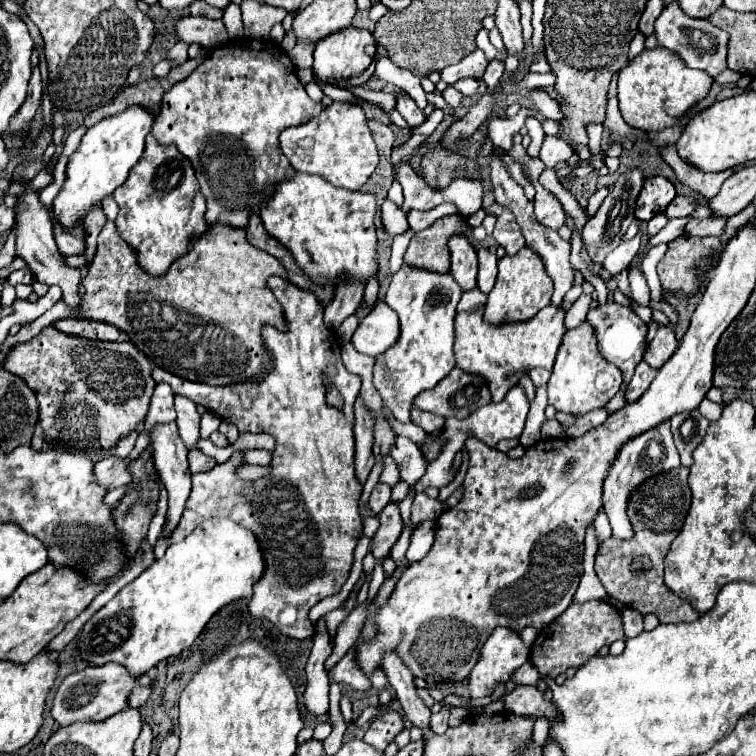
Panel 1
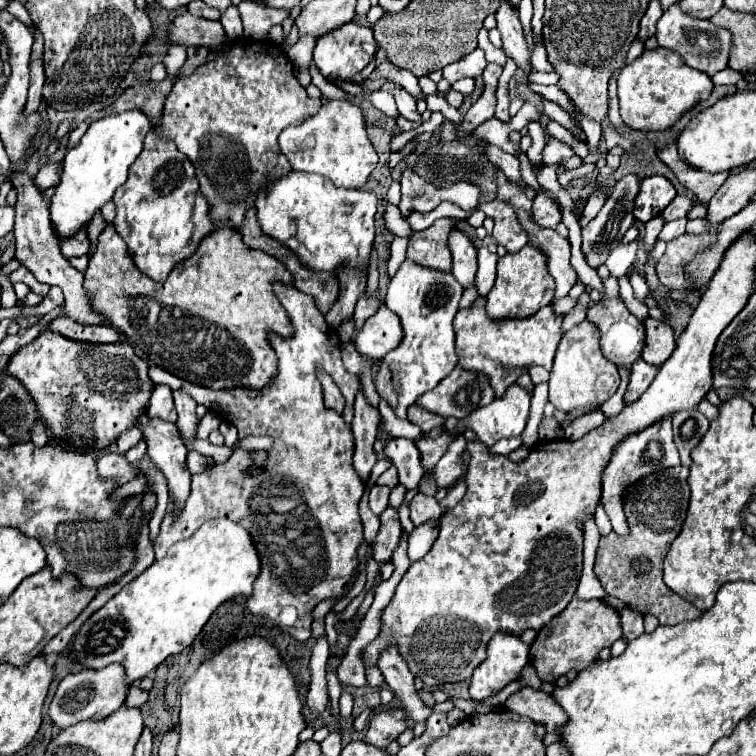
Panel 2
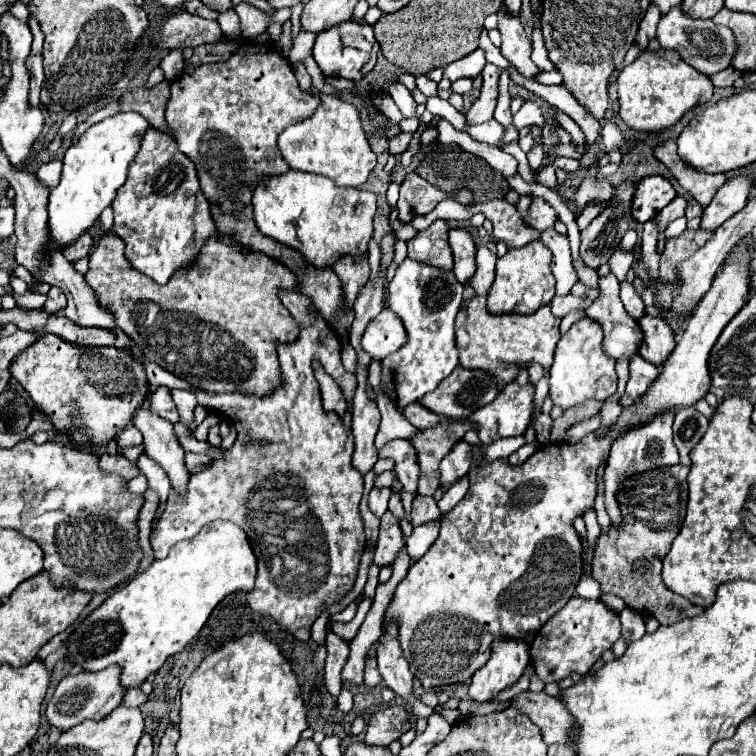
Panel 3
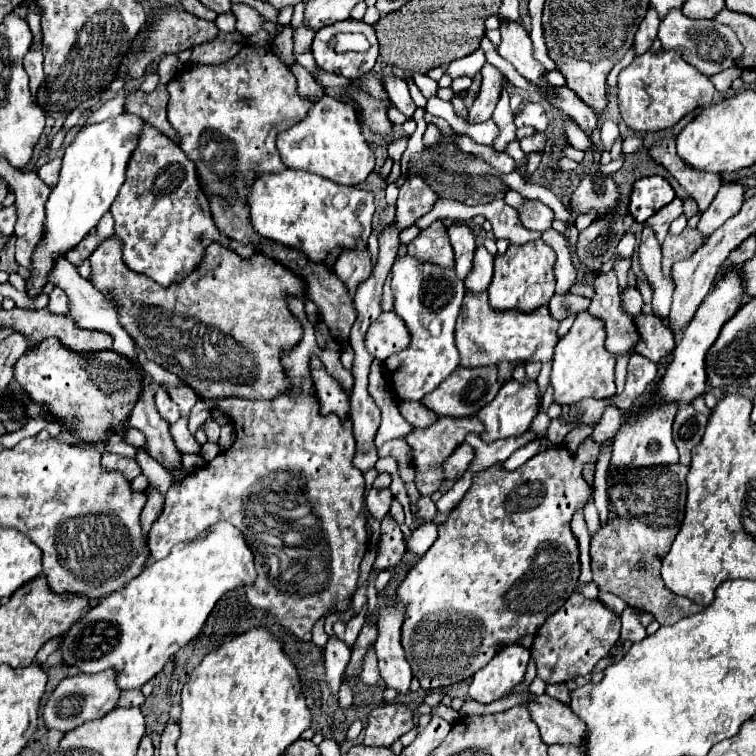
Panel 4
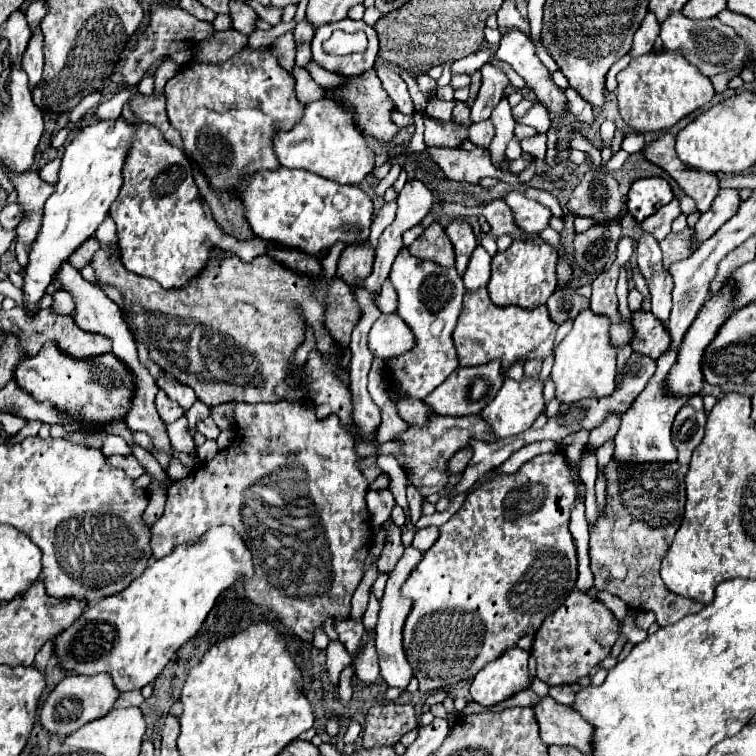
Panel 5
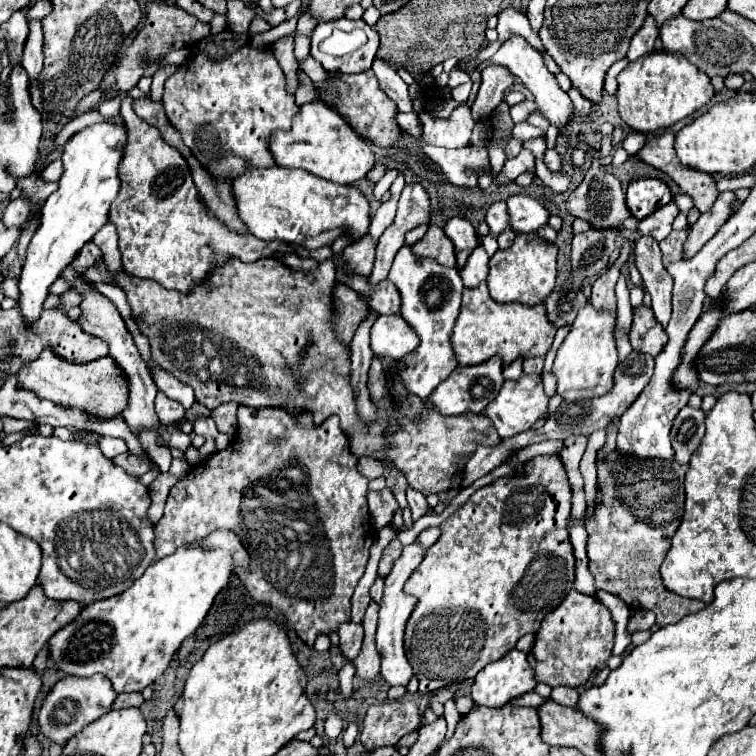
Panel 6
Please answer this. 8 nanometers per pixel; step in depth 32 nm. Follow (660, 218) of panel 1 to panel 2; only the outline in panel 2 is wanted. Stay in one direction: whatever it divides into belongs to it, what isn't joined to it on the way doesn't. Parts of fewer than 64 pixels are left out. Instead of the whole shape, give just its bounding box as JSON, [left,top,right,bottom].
[642,216,664,258]

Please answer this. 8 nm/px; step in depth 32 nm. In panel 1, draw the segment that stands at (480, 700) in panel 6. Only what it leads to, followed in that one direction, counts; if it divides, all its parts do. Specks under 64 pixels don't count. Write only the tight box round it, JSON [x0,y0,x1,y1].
[470,628,530,698]

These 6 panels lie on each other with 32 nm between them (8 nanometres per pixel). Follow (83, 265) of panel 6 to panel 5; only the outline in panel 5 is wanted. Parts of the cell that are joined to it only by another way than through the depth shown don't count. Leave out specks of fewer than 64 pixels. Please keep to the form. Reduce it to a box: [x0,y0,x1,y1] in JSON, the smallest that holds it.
[70,238,100,270]

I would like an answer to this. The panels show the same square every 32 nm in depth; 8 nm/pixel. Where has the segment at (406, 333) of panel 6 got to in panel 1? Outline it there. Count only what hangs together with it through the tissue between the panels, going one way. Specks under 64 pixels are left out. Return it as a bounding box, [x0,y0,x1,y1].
[352,302,400,358]

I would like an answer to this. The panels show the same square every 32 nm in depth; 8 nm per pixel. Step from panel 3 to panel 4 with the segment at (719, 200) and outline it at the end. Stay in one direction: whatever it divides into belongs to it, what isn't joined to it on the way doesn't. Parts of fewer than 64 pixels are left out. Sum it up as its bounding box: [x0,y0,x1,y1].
[698,184,744,238]

